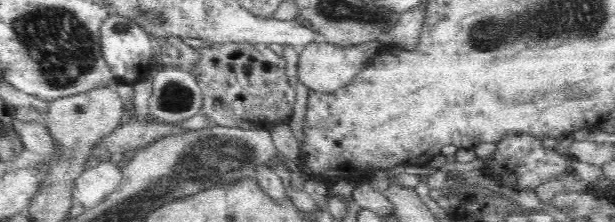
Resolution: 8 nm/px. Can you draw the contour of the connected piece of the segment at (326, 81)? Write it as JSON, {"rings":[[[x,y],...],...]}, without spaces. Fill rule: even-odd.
{"rings":[[[318,40],[299,49],[298,80],[311,90],[333,93],[348,85],[352,78],[367,66],[367,62],[384,49],[385,44],[379,41],[369,41],[357,46],[335,46]]]}

